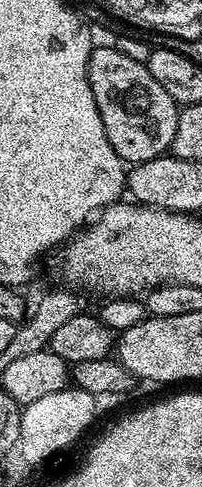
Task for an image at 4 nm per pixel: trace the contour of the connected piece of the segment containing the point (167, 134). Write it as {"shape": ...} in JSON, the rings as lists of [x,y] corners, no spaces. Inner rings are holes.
{"shape":[[[113,45],[96,46],[89,57],[87,76],[89,89],[93,89],[93,101],[97,101],[101,113],[99,123],[105,125],[105,137],[109,137],[109,145],[113,145],[124,164],[153,161],[153,157],[170,152],[181,107],[153,81],[153,73],[149,73],[146,63],[125,57],[125,53]]]}

